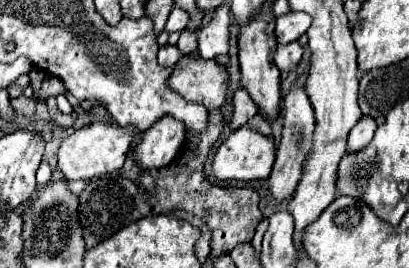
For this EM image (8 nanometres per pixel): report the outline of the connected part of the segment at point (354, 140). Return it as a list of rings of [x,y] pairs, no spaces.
[[[361,117],[359,123],[349,133],[349,147],[347,147],[347,151],[349,153],[357,153],[357,151],[365,149],[371,143],[371,139],[373,139],[375,129],[377,129],[377,125],[375,125],[373,119]]]

